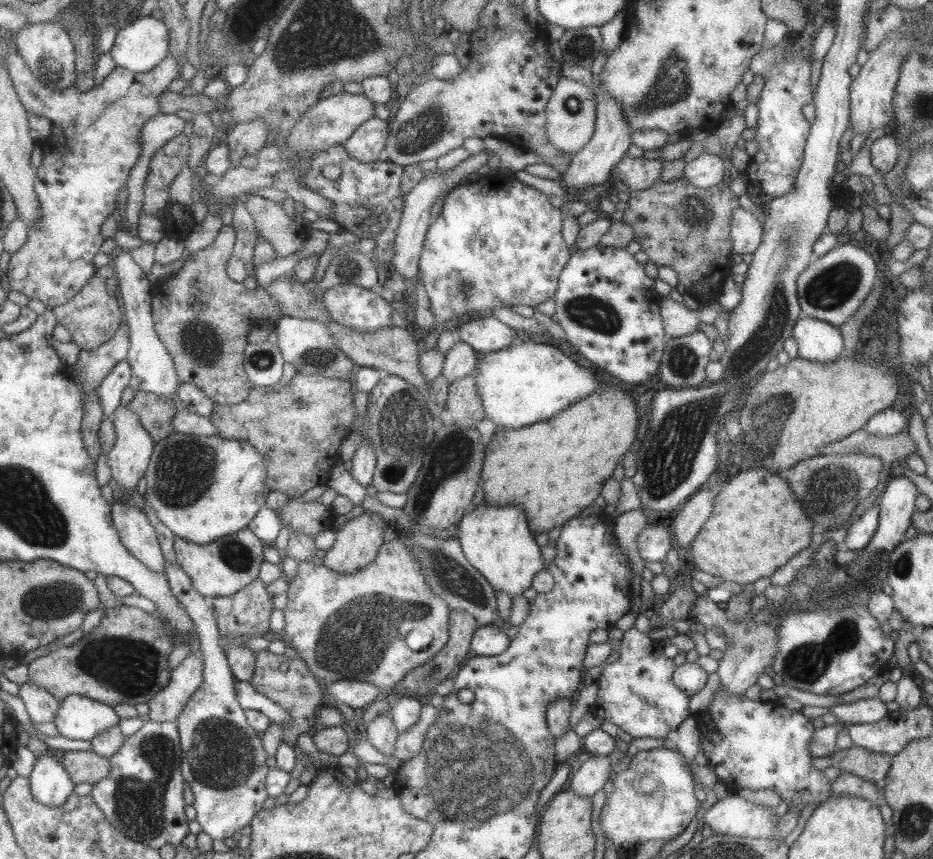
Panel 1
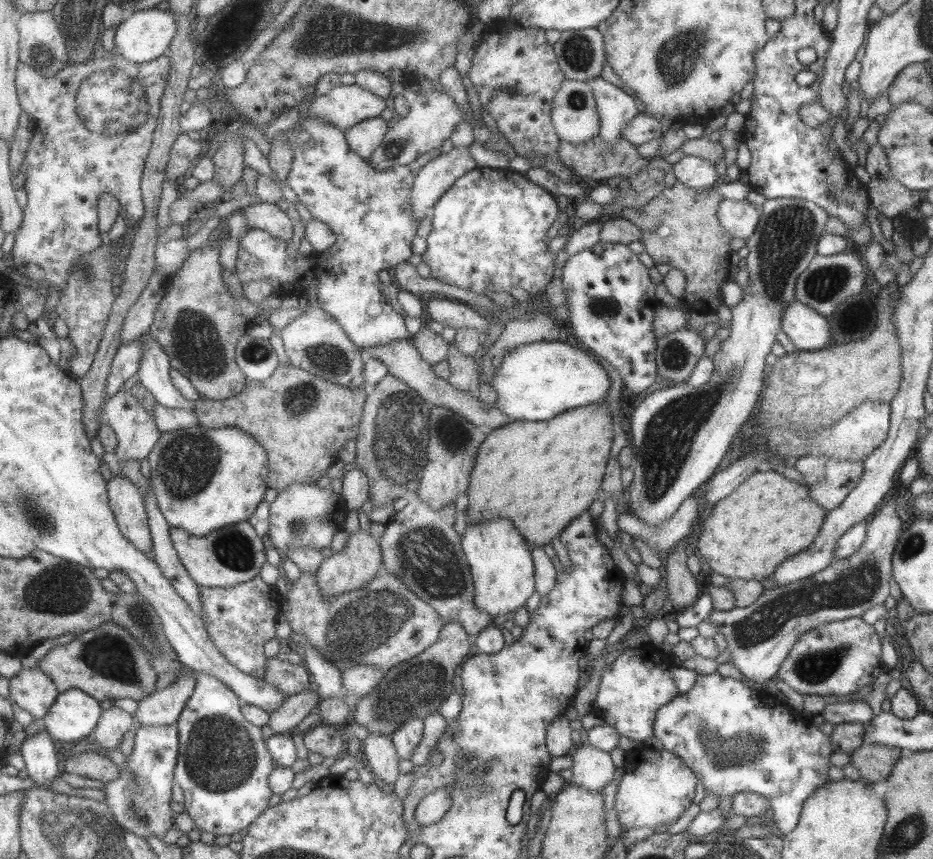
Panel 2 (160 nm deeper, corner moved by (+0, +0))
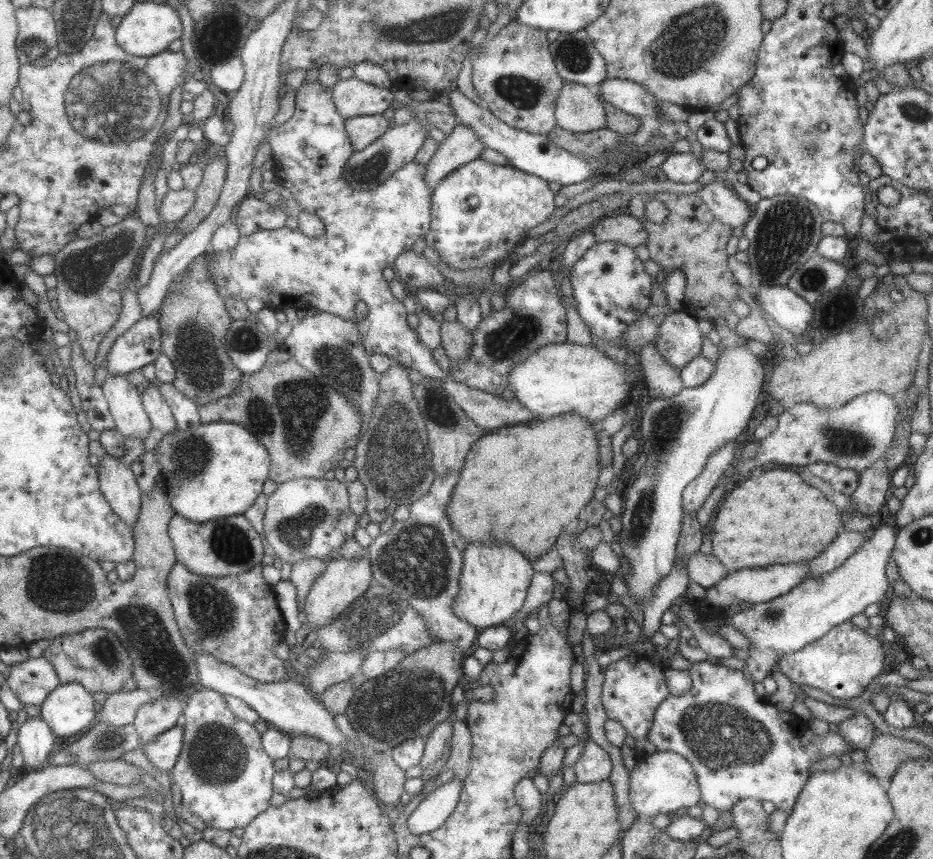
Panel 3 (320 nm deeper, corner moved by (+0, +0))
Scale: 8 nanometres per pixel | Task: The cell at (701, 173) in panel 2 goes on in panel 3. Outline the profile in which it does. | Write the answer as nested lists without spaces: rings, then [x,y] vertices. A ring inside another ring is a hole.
[[[671,151],[663,159],[663,162],[660,164],[660,169],[665,177],[667,177],[667,180],[689,184],[696,182],[704,168],[690,151],[686,153]]]

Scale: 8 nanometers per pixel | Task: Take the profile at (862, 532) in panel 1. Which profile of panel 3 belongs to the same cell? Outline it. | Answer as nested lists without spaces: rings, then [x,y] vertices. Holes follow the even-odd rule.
[[[839,532],[815,558],[808,561],[808,571],[803,575],[806,575],[806,578],[819,578],[835,570],[861,546],[865,539],[865,534]]]

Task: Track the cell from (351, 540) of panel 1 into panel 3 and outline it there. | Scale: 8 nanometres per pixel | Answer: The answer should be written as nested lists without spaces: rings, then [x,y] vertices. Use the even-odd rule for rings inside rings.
[[[366,554],[357,558],[327,560],[324,571],[315,579],[303,604],[305,622],[310,630],[318,632],[320,626],[332,623],[356,598],[359,598],[373,582],[370,564]]]

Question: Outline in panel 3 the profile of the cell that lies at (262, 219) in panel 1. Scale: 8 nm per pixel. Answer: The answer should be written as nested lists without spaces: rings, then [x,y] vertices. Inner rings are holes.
[[[250,195],[238,203],[235,224],[241,235],[258,230],[284,230],[286,214],[258,196]]]

